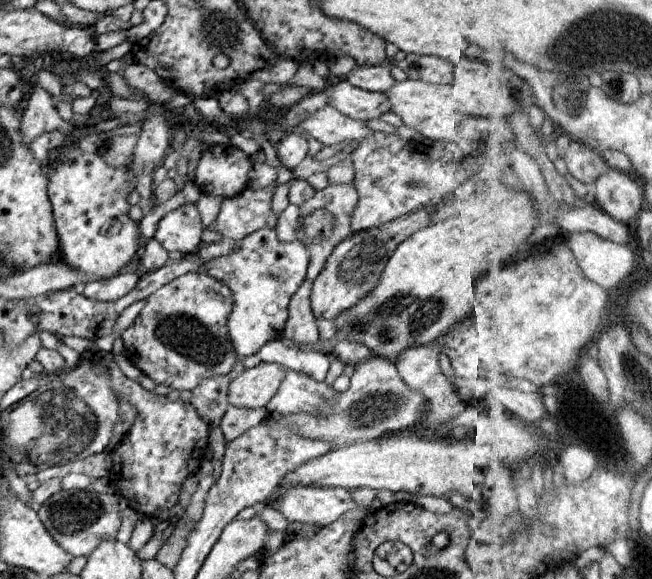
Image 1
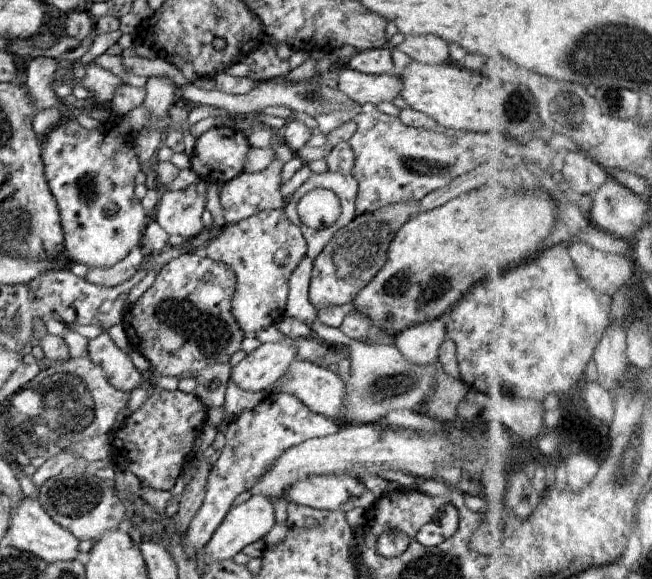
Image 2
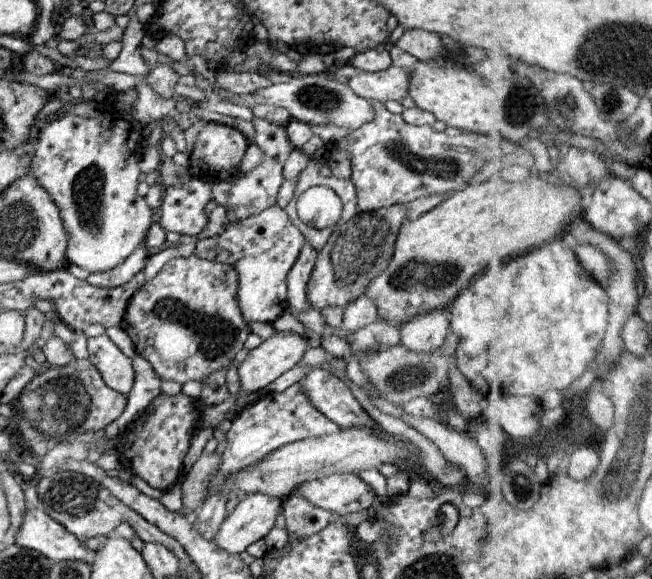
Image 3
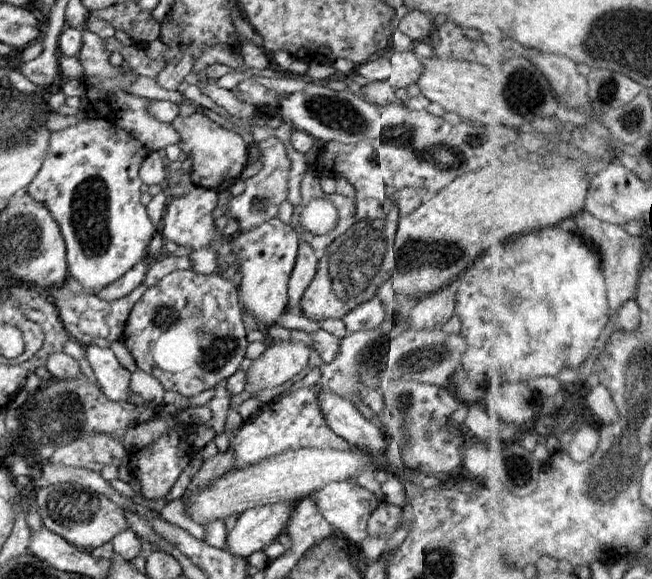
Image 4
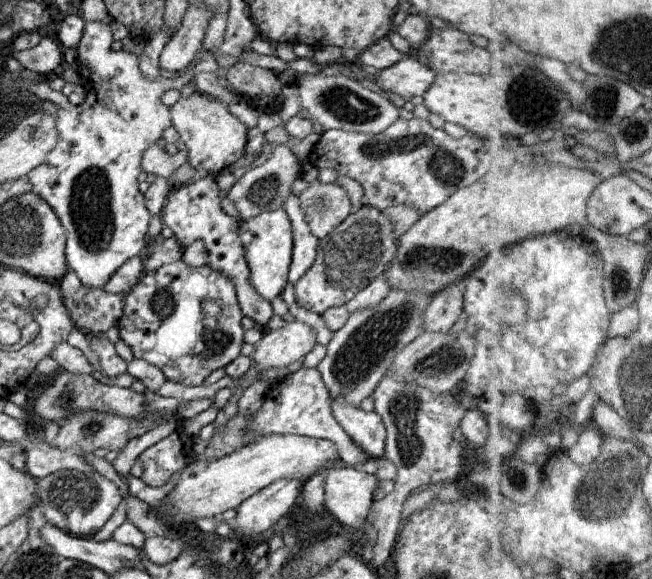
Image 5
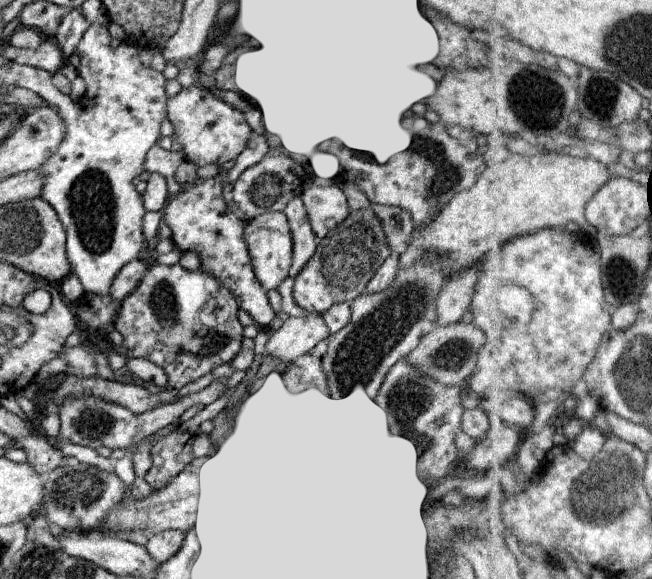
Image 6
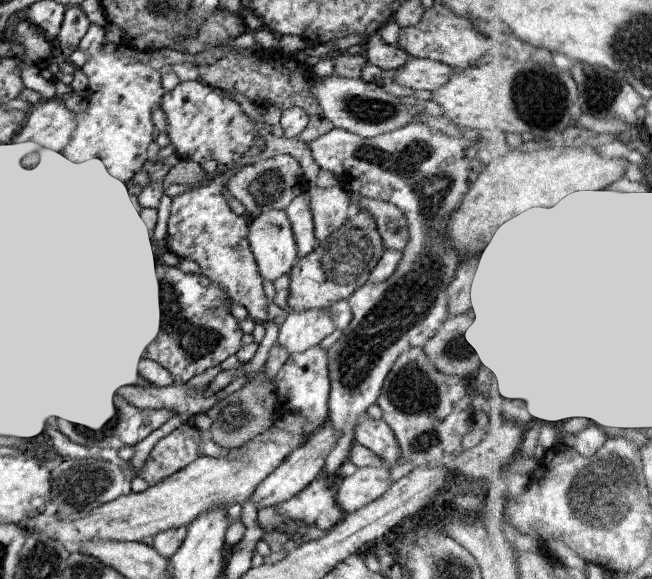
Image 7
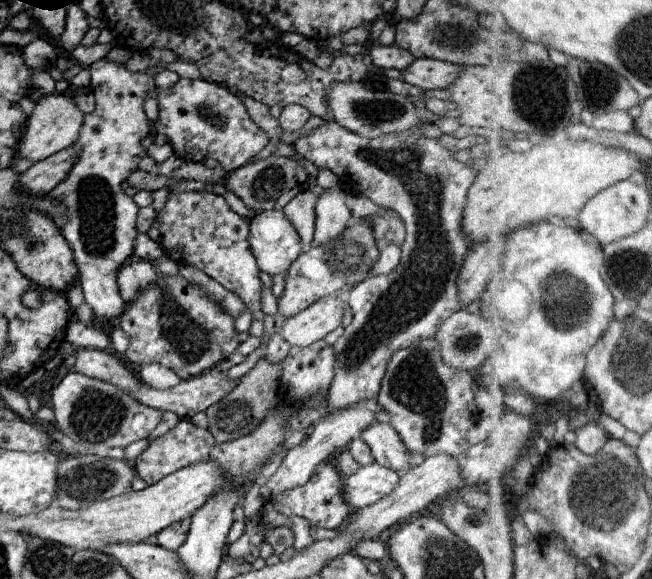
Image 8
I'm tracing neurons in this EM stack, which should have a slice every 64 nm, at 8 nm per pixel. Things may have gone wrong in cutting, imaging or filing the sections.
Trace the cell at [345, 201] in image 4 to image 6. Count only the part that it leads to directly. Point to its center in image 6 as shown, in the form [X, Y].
[327, 207]

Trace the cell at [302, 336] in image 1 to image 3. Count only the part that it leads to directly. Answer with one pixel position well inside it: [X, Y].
[298, 278]

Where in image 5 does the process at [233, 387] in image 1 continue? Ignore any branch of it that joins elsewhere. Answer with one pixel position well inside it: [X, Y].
[293, 342]

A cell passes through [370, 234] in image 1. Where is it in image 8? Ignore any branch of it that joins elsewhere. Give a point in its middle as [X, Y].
[334, 268]

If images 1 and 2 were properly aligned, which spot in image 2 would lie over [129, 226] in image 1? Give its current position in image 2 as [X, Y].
[129, 211]

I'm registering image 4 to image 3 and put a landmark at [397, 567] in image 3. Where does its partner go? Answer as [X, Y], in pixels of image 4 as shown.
[398, 578]

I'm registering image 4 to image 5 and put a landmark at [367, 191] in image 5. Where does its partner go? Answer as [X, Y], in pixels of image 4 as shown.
[368, 202]

